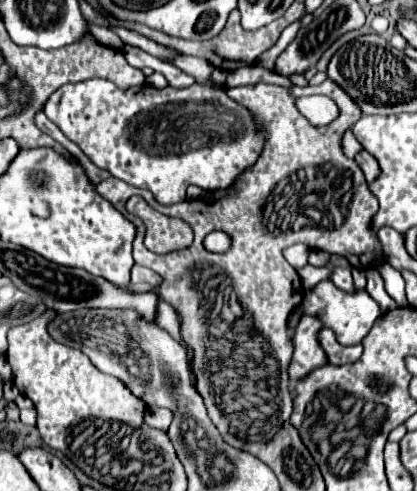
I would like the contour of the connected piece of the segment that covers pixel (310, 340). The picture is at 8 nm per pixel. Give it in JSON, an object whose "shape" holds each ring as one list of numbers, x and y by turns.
{"shape":[[302,316,296,332,294,332,294,356,290,364,290,384,296,386,300,378,306,378,312,368,324,366,326,354,318,344,318,332,322,322,314,316]]}

